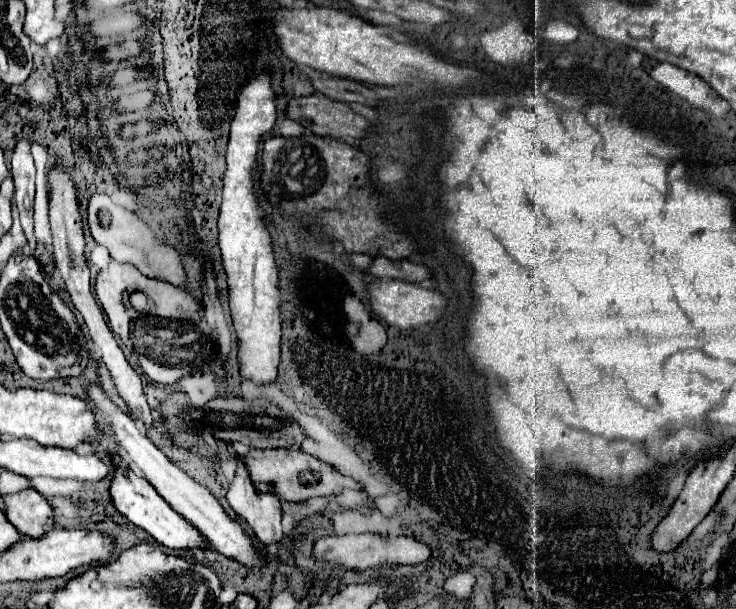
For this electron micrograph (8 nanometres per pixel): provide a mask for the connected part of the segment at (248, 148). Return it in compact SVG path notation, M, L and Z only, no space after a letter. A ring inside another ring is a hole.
M261 70L247 82L237 100L237 114L231 122L231 138L227 146L227 172L223 178L223 204L219 214L219 246L229 284L231 318L239 338L239 372L243 380L251 380L257 386L275 382L281 360L283 318L279 310L279 268L273 256L271 234L263 220L265 214L253 188L259 142L271 134L275 120L277 94L271 86L271 74Z

